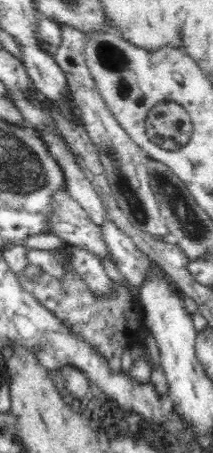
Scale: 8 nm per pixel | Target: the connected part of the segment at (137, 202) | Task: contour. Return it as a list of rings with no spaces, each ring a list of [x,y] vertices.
[[[60,24],[59,27],[62,32],[62,43],[55,50],[54,60],[64,71],[71,93],[71,101],[73,101],[79,115],[79,121],[84,124],[84,128],[97,150],[115,201],[123,210],[126,219],[137,229],[150,234],[155,240],[168,241],[170,232],[167,230],[165,220],[162,218],[150,186],[150,173],[146,166],[150,157],[120,126],[116,117],[113,117],[113,114],[107,108],[103,96],[99,93],[94,77],[91,75],[84,58],[85,44],[87,44],[89,35],[74,27]]]

